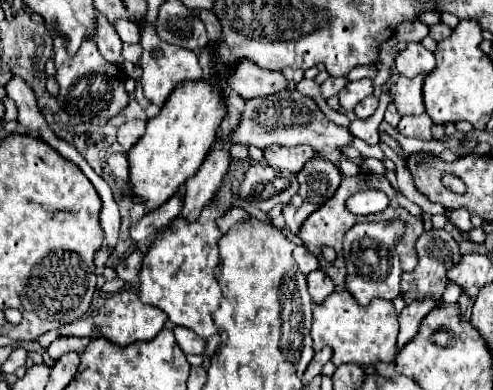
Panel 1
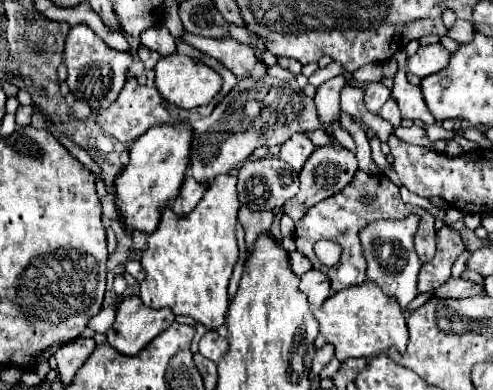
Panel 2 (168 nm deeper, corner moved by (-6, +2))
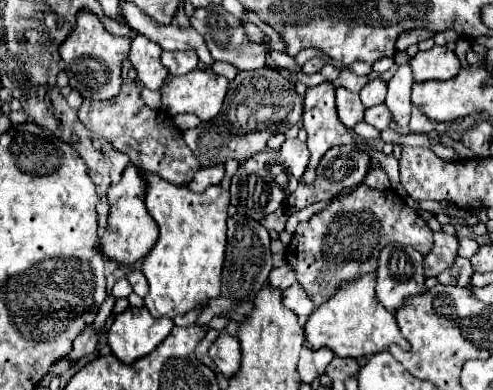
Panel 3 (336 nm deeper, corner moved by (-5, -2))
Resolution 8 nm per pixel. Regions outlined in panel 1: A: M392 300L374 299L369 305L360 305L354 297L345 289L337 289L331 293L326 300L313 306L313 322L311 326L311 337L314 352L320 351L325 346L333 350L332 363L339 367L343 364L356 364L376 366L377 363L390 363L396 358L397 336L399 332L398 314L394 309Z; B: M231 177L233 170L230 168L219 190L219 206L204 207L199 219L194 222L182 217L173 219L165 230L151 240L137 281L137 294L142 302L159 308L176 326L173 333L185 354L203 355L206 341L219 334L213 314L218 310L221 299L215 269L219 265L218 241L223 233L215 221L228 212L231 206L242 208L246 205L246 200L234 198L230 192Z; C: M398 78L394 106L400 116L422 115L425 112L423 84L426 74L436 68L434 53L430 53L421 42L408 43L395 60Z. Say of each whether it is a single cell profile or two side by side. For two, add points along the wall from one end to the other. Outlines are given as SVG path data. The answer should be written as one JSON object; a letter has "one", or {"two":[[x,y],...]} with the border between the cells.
{"A":"one","B":{"two":[[176,326],[186,326],[205,341]]},"C":{"two":[[425,74],[420,73],[413,77],[400,75],[398,77]]}}

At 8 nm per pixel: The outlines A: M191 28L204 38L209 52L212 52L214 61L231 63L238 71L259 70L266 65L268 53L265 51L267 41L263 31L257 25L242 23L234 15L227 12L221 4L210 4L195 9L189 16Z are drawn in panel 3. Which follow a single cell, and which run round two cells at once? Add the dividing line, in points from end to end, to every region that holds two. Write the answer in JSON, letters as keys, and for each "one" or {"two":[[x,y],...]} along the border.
{"A":{"two":[[242,23],[243,32],[248,38],[253,42],[264,44]]}}

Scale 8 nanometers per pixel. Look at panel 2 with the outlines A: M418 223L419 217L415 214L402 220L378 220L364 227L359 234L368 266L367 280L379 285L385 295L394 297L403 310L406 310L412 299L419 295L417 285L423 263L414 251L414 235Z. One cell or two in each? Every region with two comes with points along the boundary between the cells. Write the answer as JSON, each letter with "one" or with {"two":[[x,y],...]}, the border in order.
{"A":"one"}

